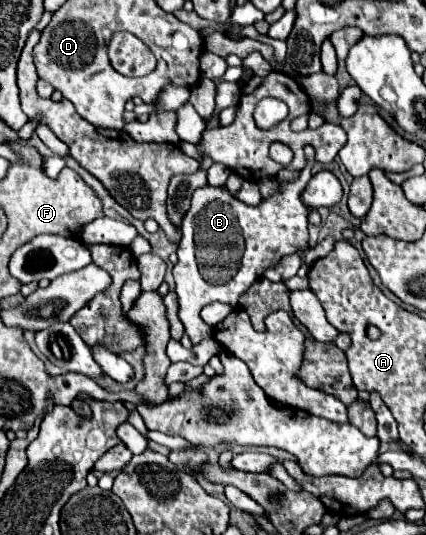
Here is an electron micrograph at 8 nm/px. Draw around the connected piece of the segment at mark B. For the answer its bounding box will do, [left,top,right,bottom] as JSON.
[173,145,315,344]

